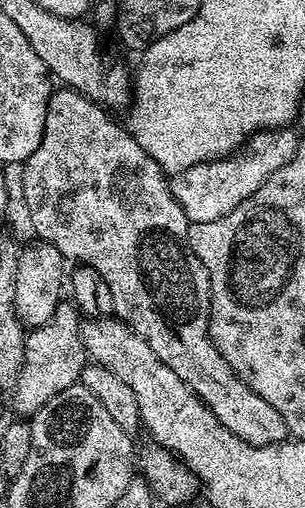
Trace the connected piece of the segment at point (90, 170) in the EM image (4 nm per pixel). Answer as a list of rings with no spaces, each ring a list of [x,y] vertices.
[[[59,87],[52,92],[47,108],[43,139],[37,147],[37,151],[33,151],[33,155],[29,155],[29,159],[22,162],[21,165],[21,169],[23,169],[23,197],[27,200],[27,213],[31,216],[32,227],[35,228],[34,236],[40,241],[53,243],[53,247],[57,247],[57,251],[61,251],[63,258],[71,260],[72,257],[75,263],[82,263],[89,266],[90,269],[95,269],[101,275],[101,279],[105,279],[105,283],[109,283],[109,291],[113,291],[114,316],[125,322],[137,335],[141,335],[141,339],[145,339],[145,343],[149,343],[149,347],[153,347],[157,359],[161,359],[161,363],[165,363],[165,367],[173,370],[191,388],[191,392],[196,393],[200,401],[209,407],[209,411],[213,411],[213,415],[218,421],[225,427],[229,427],[229,431],[233,431],[233,435],[237,435],[237,439],[245,439],[245,443],[249,443],[253,447],[278,445],[280,441],[288,440],[287,424],[281,411],[277,411],[277,407],[269,407],[269,403],[265,403],[265,399],[261,399],[257,395],[257,391],[250,389],[233,371],[233,367],[229,367],[227,360],[219,354],[219,349],[214,345],[211,338],[211,280],[209,279],[209,271],[205,267],[205,263],[201,263],[201,259],[197,259],[197,255],[189,243],[189,222],[181,203],[177,203],[177,199],[171,194],[168,174],[164,173],[160,165],[135,142],[130,132],[124,126],[122,129],[106,112],[110,113],[102,104],[83,96],[76,89]]]

